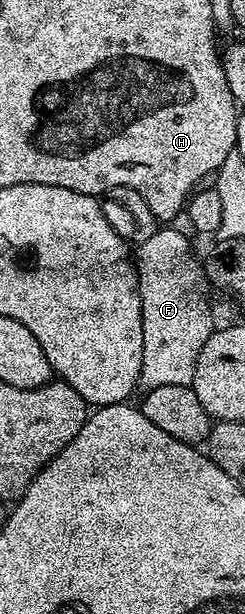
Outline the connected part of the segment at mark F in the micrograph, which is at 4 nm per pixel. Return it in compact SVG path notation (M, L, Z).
M173 226L160 227L149 241L138 247L137 287L142 306L142 370L139 388L189 386L197 355L211 336L213 323L194 302L189 290L195 280L195 254L190 240Z

